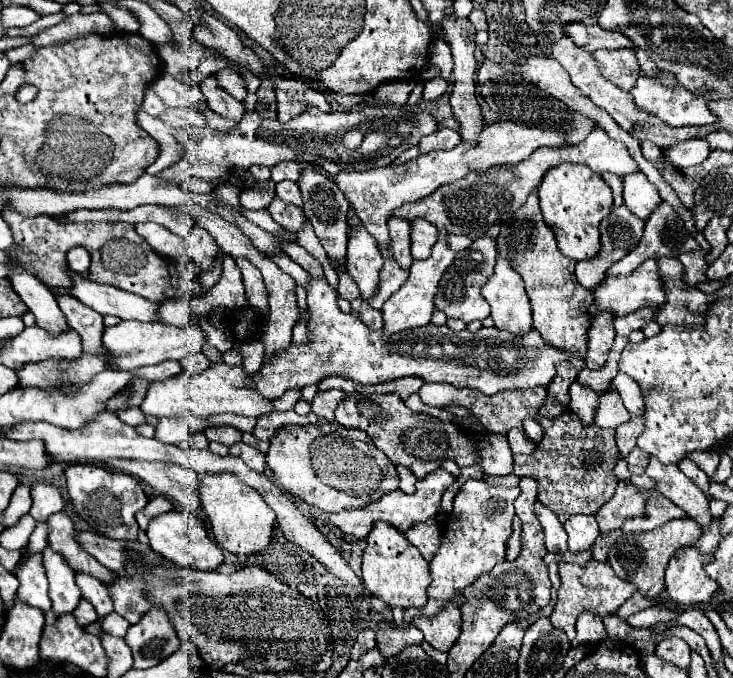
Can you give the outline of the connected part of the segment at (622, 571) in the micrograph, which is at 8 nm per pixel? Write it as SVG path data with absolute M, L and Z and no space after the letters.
M689 517L673 519L647 533L635 531L635 533L621 535L609 549L607 559L613 567L613 571L617 573L617 577L627 579L633 585L637 585L637 589L641 593L645 593L649 597L657 597L665 589L665 567L667 567L669 559L673 557L673 553L685 545L695 545L701 535L703 535L703 527L695 519L689 519Z

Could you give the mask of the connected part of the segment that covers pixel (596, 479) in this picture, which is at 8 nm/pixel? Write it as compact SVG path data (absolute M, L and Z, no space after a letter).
M563 411L555 419L539 417L545 431L543 441L533 455L515 455L515 475L533 477L538 483L538 500L551 509L557 519L585 513L595 515L597 509L615 495L619 479L613 473L617 465L617 443L613 429L601 429L595 423L585 427L573 411Z

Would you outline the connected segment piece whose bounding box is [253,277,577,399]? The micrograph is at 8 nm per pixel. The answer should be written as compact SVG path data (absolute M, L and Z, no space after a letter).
M311 277L307 305L311 313L309 343L299 347L289 345L289 349L281 351L269 367L263 367L253 375L257 391L261 391L261 395L269 395L269 399L281 397L287 389L303 389L305 385L319 383L331 375L353 379L361 385L377 385L415 375L427 383L443 381L453 387L471 387L485 395L495 395L507 389L523 391L537 385L547 389L555 377L555 367L577 357L545 343L537 329L531 329L525 335L497 331L495 327L471 333L467 329L453 331L447 325L437 327L429 323L413 329L413 339L399 339L397 345L391 341L393 337L381 335L381 331L369 331L361 319L341 313L337 307L337 293L329 287L325 277Z

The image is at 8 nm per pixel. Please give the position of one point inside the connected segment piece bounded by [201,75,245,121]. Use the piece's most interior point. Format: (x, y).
(222, 103)

